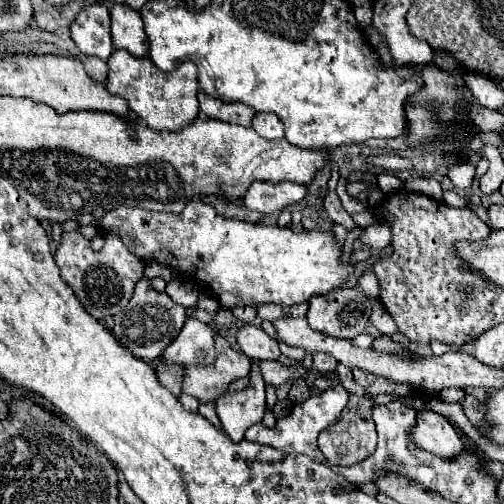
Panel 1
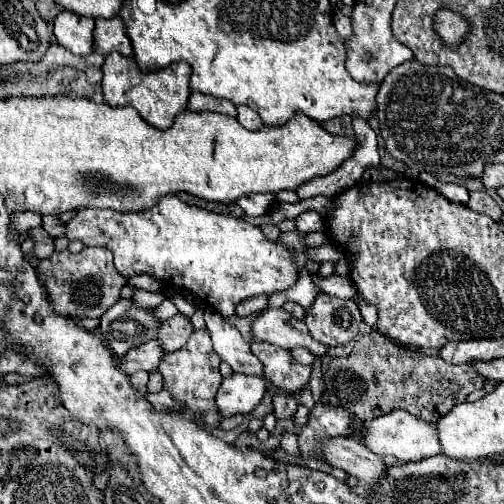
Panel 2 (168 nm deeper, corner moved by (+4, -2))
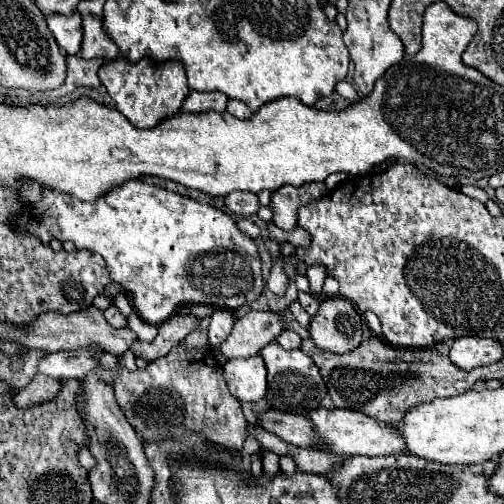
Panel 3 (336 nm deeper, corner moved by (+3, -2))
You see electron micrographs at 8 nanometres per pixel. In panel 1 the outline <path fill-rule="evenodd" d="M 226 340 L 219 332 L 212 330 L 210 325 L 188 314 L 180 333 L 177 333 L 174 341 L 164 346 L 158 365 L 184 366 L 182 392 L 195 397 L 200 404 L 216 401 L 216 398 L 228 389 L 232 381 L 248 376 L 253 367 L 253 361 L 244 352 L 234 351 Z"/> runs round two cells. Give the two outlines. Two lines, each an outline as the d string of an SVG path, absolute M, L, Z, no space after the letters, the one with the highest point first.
M188 314L180 333L177 333L174 341L164 346L158 365L207 365L213 362L215 358L214 335L215 330L212 330L210 325Z
M215 332L213 362L184 366L182 392L195 397L200 404L216 401L232 381L248 376L253 367L253 361L244 352L234 351L226 340L219 332Z

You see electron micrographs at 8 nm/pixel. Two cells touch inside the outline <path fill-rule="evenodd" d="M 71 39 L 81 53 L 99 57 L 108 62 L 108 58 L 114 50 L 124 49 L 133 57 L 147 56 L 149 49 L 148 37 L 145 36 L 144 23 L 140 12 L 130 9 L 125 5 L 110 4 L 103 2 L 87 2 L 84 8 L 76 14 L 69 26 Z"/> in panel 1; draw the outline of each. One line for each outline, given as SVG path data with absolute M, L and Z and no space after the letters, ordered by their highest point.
M88 1L85 4L69 26L71 39L81 53L94 55L108 62L114 51L109 22L111 20L108 3Z
M110 4L109 11L109 33L114 50L124 49L138 58L147 56L149 41L140 12L120 4Z

